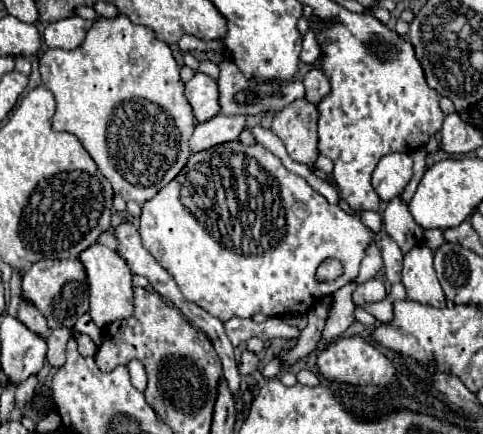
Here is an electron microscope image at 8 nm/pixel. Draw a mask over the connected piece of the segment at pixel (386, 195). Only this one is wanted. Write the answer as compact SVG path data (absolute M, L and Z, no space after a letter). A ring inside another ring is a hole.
M396 152L384 156L376 170L372 172L372 186L380 200L390 202L400 196L412 178L412 156L406 152Z

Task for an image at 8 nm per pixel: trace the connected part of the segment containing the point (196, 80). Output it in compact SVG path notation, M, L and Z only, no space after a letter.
M196 72L190 82L186 82L186 100L194 108L194 116L198 122L206 122L220 112L218 104L218 82L212 76L204 76Z

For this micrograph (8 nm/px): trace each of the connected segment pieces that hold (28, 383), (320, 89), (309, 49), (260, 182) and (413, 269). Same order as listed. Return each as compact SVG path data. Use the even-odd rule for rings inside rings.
M30 376L30 378L26 378L24 382L20 382L16 386L16 406L18 408L24 408L24 404L32 398L32 394L36 390L36 384L38 384L38 378Z
M312 68L304 76L304 88L306 88L306 100L312 104L318 104L330 92L328 78L318 68Z
M310 30L310 32L304 36L302 52L300 52L300 60L302 60L304 64L314 64L318 58L320 58L320 46L318 46L318 42L316 42L314 32Z
M234 140L234 142L226 142L226 144L218 144L218 146L212 146L204 152L196 152L188 158L188 164L180 170L180 174L170 182L166 184L152 200L144 202L142 206L142 214L140 214L140 236L142 236L142 244L146 246L146 250L160 262L162 268L166 268L170 272L170 276L176 280L178 288L182 290L184 298L190 300L192 304L204 308L210 316L216 316L220 318L222 322L238 316L238 318L250 318L258 312L266 314L266 316L286 316L286 314L306 314L312 306L316 306L316 302L326 296L326 294L334 294L338 288L342 288L344 284L348 284L352 278L358 276L358 268L360 268L360 262L366 254L366 248L374 242L374 232L364 226L358 218L346 214L340 206L330 206L326 202L324 196L320 196L318 192L312 190L312 186L292 174L290 170L286 170L280 162L280 158L276 158L272 152L268 152L264 146L260 144L254 144L254 146L244 146L242 142ZM326 258L336 258L342 262L344 266L344 274L332 282L318 282L314 278L316 274L316 268L320 262L324 262Z
M416 246L404 256L402 268L402 284L410 300L428 304L434 308L444 308L446 298L442 286L436 278L432 266L432 250L428 246Z

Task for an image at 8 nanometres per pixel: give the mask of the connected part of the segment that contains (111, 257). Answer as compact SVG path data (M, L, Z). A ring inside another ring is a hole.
M92 244L92 248L86 248L80 252L78 260L84 264L84 272L88 276L88 290L90 290L90 316L98 328L108 326L114 320L128 318L134 312L134 300L132 300L132 274L124 258L102 246L102 244Z

